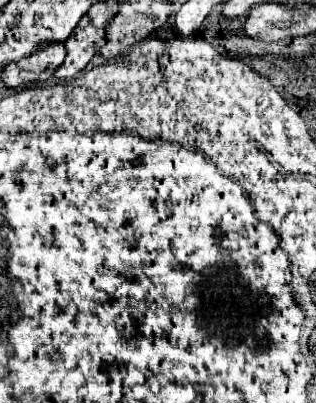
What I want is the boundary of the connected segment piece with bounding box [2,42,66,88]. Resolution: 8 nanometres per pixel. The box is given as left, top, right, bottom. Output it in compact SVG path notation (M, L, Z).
M50 42L42 50L4 66L2 80L8 88L30 86L38 82L46 82L54 76L58 66L62 66L66 58L66 48L62 42Z

